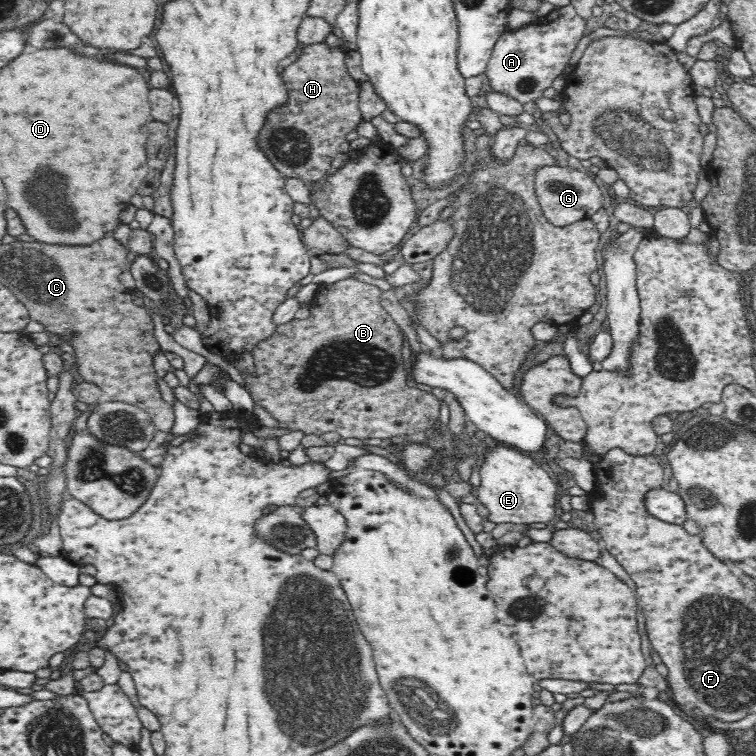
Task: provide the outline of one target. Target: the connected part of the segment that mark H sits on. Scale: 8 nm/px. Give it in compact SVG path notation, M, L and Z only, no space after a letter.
M326 42L304 45L299 50L299 58L289 66L281 66L281 77L287 89L288 101L280 108L274 108L264 118L262 132L258 134L258 148L282 176L299 178L305 182L317 182L331 172L335 155L346 142L346 135L363 121L360 104L360 86L348 72L345 59L347 50L343 47L330 48Z

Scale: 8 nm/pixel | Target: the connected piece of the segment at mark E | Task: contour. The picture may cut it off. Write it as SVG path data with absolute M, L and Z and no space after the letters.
M501 442L494 443L486 448L486 454L481 458L479 466L480 485L474 492L477 502L486 506L488 517L486 520L497 524L534 524L536 522L548 523L554 518L556 502L556 483L550 479L548 472L540 467L533 454L516 450Z

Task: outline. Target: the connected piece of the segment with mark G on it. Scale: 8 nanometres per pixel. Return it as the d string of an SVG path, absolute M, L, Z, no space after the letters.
M564 164L539 167L534 174L534 190L548 222L560 228L576 224L579 220L590 219L599 208L602 208L604 200L600 188L588 175Z

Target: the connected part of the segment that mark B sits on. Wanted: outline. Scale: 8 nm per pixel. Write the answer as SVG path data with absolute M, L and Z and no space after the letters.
M342 279L331 284L318 284L318 292L310 303L310 316L305 319L292 319L290 322L278 325L276 332L266 340L260 340L252 350L254 370L252 372L239 371L244 383L242 386L250 393L253 404L264 408L270 416L278 422L279 428L290 431L302 431L305 434L324 434L324 432L338 432L342 438L394 438L394 436L418 438L439 420L441 403L432 395L417 388L408 386L408 361L402 356L404 336L392 316L380 306L380 289L372 284Z

